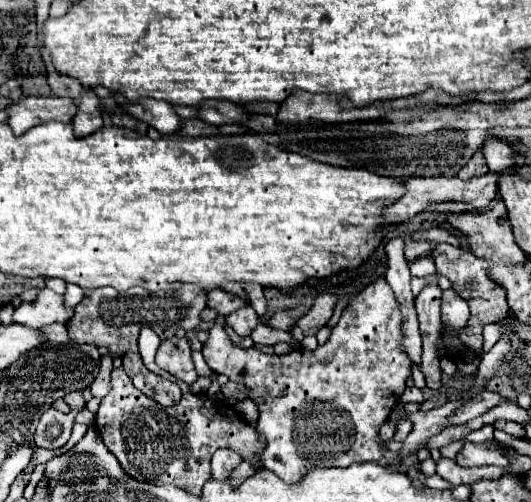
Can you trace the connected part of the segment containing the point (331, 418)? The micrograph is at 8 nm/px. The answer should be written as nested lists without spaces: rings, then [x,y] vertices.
[[[380,278],[380,280],[372,282],[372,284],[368,284],[358,296],[354,296],[354,298],[350,300],[350,304],[346,306],[346,310],[342,312],[340,322],[332,328],[332,334],[330,334],[330,338],[328,338],[328,342],[326,342],[324,346],[320,346],[320,348],[316,348],[316,350],[312,350],[312,352],[310,352],[310,350],[304,350],[304,348],[298,348],[298,350],[292,350],[292,352],[286,354],[286,356],[270,356],[270,354],[262,354],[260,350],[242,350],[242,348],[234,346],[234,344],[230,342],[230,338],[224,334],[224,324],[222,324],[222,322],[214,322],[214,324],[212,324],[212,328],[208,330],[208,340],[204,342],[202,354],[204,354],[206,362],[208,362],[208,366],[210,366],[216,374],[226,374],[230,380],[234,380],[234,382],[238,382],[238,384],[244,384],[246,388],[252,390],[250,400],[254,400],[254,404],[258,406],[258,414],[260,414],[256,426],[258,426],[258,432],[264,434],[264,438],[266,438],[266,442],[268,442],[266,450],[262,452],[262,464],[264,464],[264,468],[268,468],[270,472],[274,472],[274,474],[276,474],[278,478],[282,478],[284,482],[296,484],[296,482],[302,480],[302,476],[304,476],[306,472],[310,472],[310,470],[314,470],[314,468],[346,468],[346,466],[356,464],[356,462],[358,462],[358,464],[362,464],[362,462],[378,462],[378,460],[384,456],[386,444],[380,440],[378,428],[380,428],[380,424],[382,424],[384,420],[390,418],[392,408],[398,404],[398,400],[400,400],[400,396],[402,396],[402,392],[404,392],[404,388],[406,388],[406,378],[412,374],[412,370],[410,370],[410,366],[412,366],[410,358],[398,350],[398,346],[400,346],[400,342],[402,342],[402,316],[396,314],[396,308],[398,308],[398,302],[396,302],[396,298],[394,298],[394,294],[392,294],[388,282],[386,282],[384,278]]]

